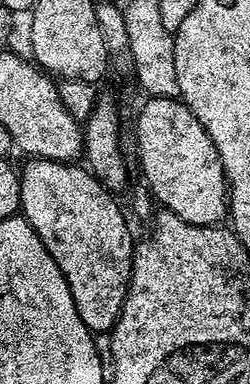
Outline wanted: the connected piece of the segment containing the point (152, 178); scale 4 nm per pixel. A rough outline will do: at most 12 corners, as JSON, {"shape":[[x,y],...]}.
{"shape":[[183,100],[136,116],[147,191],[182,222],[219,225],[228,181]]}

